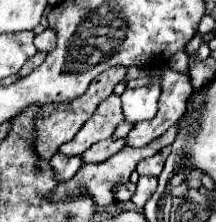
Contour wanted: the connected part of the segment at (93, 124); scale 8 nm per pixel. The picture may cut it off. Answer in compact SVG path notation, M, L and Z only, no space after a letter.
M109 95L101 105L95 109L95 113L83 123L79 133L65 145L61 145L59 153L65 157L75 157L87 151L93 143L109 139L115 131L115 127L121 123L121 99L117 95Z

